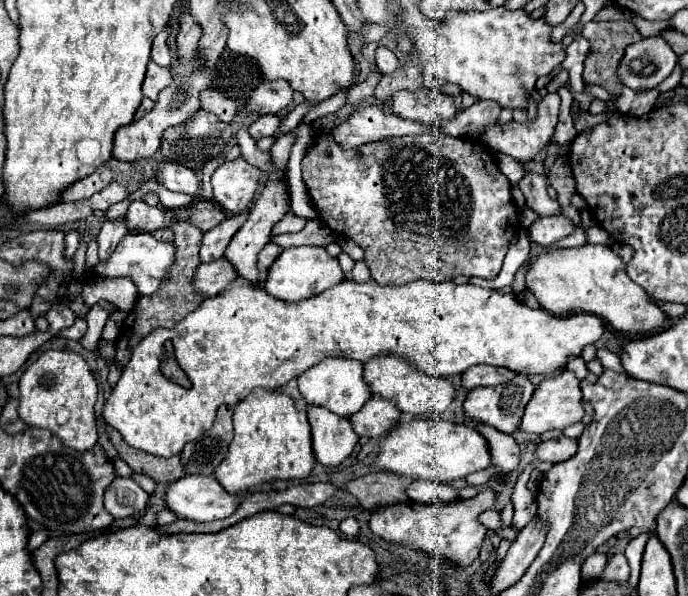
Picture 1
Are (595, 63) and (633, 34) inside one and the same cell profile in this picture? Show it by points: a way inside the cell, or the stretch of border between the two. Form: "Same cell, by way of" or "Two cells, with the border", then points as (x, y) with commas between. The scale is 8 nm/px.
Same cell, by way of (615, 51)

